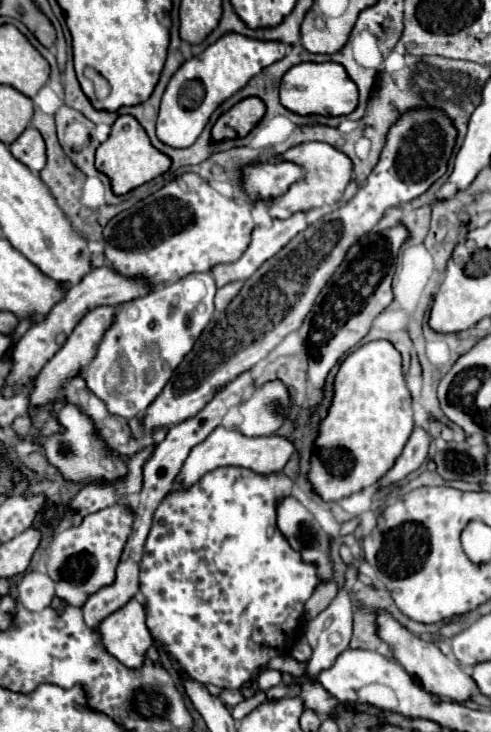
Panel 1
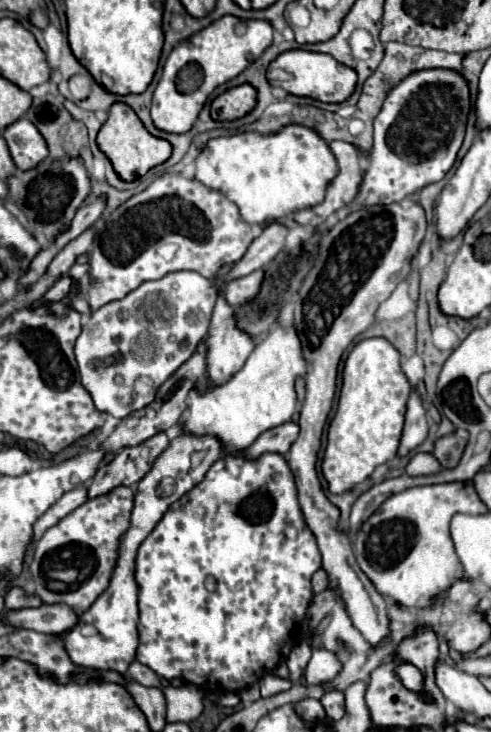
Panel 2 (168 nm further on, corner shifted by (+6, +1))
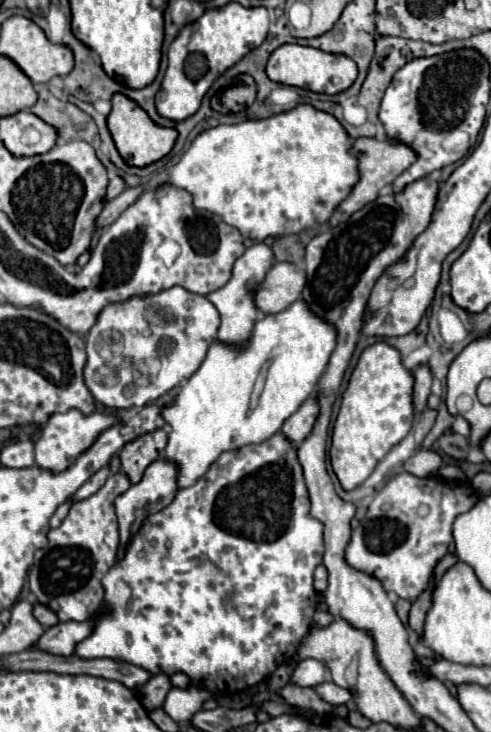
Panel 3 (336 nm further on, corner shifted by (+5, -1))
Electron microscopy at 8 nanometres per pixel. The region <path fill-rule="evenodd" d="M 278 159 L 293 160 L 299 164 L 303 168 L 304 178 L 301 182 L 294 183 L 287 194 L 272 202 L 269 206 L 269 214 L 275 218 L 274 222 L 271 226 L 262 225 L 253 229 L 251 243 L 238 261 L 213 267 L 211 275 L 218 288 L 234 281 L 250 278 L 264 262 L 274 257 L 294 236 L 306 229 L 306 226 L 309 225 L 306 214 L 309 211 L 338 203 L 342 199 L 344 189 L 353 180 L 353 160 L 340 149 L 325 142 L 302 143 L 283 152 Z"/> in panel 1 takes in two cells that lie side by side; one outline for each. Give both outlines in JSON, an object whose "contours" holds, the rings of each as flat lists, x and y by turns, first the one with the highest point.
{"contours":[[[306,142,291,147,278,156,279,160,293,160,303,168,304,178,296,182,287,194,275,199,269,206,269,214,275,219,286,220,291,215,301,212,307,214,312,209,326,205,334,205,342,199,344,189,353,180,353,160,340,149,325,142]],[[298,212,286,220,274,219,271,226,255,227,251,243,238,261,216,265,211,270,218,288,250,278,264,262,274,257,300,231,304,231,307,225,306,214]]]}

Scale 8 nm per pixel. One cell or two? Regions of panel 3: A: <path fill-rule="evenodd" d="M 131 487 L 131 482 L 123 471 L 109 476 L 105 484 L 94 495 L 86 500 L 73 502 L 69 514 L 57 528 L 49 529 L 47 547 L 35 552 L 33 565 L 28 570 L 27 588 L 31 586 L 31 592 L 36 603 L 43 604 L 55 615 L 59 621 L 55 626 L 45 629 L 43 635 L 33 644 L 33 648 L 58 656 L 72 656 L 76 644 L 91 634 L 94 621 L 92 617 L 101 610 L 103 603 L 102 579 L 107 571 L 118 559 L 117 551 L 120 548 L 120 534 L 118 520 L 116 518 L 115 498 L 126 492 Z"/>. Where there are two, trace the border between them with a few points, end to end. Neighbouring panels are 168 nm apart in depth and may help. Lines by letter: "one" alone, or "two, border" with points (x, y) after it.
A: two, border (91, 619), (75, 621), (60, 622)

